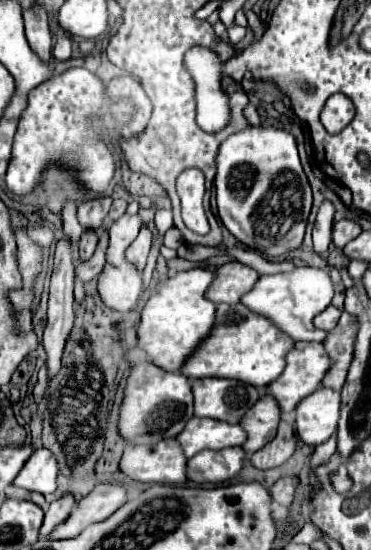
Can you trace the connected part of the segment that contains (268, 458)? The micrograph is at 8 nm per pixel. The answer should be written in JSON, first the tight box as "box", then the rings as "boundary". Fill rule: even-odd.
{"box":[250,419,296,469],"boundary":[[[280,419],[276,437],[270,443],[266,443],[262,449],[258,449],[250,457],[250,463],[256,469],[272,469],[272,467],[282,465],[294,453],[294,449],[296,449],[294,429],[292,429],[292,425],[288,421]]]}

